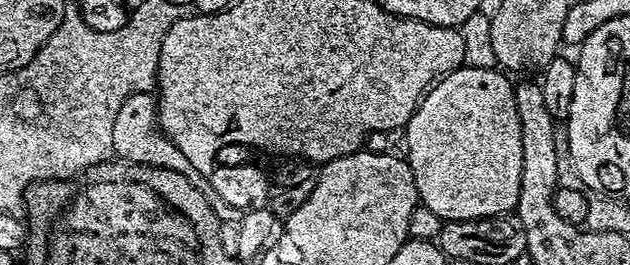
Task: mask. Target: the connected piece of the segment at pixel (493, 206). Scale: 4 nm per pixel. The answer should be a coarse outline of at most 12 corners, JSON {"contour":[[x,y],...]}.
{"contour":[[465,66],[424,93],[406,159],[441,221],[511,213],[513,81]]}

